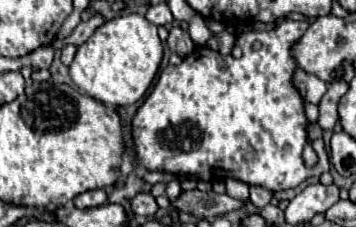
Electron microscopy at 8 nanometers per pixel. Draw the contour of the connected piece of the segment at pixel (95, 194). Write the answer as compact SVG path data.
M92 189L92 191L86 191L86 193L80 193L74 197L74 205L78 209L88 209L88 207L98 207L102 203L106 203L108 195L104 189Z

